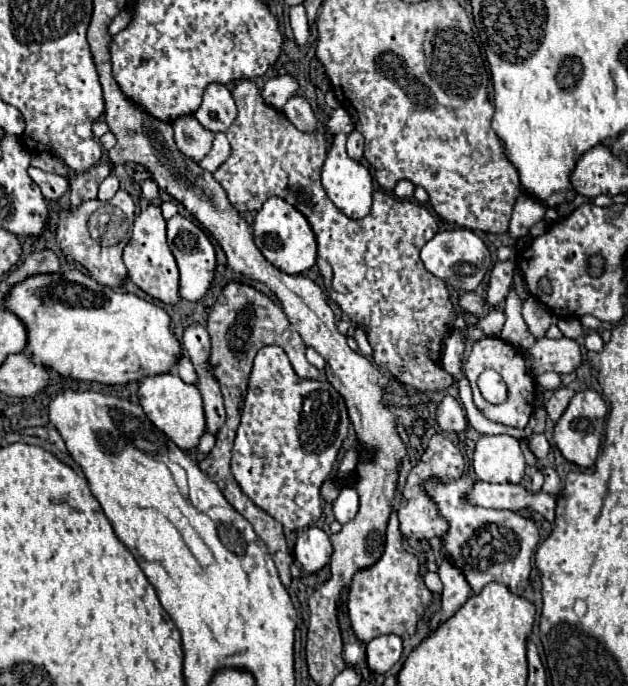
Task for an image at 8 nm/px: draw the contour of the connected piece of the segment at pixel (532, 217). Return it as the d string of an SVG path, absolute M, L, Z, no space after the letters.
M522 193L514 205L514 213L512 213L512 219L510 219L510 229L508 229L508 235L512 239L520 239L520 237L526 237L530 227L536 225L538 221L542 221L546 213L546 207L536 201L534 197Z

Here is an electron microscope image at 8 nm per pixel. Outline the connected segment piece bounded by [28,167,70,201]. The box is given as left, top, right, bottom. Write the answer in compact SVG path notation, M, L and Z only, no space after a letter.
M30 167L28 169L28 175L34 179L34 183L42 189L42 195L44 199L52 201L52 199L60 199L68 189L70 189L70 183L66 177L62 175L52 175L52 173L46 173L42 169L36 169L36 167Z

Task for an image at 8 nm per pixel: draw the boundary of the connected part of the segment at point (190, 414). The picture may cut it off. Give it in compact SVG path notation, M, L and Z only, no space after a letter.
M162 373L162 375L146 377L140 383L138 397L140 397L140 405L142 405L144 413L146 413L146 417L160 431L164 431L182 451L190 451L190 449L194 449L198 445L200 437L206 431L206 425L204 425L202 397L200 397L200 391L196 389L196 385L184 383L178 375Z

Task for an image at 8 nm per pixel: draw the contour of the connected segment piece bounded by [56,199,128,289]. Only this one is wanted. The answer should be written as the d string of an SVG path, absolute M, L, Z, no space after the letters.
M86 201L82 203L82 207L78 207L78 211L60 211L60 217L58 217L58 231L56 231L56 241L62 249L62 253L68 257L68 259L74 259L78 261L90 275L92 279L96 279L98 283L102 285L108 285L112 289L118 289L124 285L126 281L126 267L124 267L124 261L122 261L122 249L124 249L124 241L118 243L118 245L112 245L112 247L102 247L100 243L94 243L90 233L88 233L88 217L92 215L94 209L98 209L100 201Z

